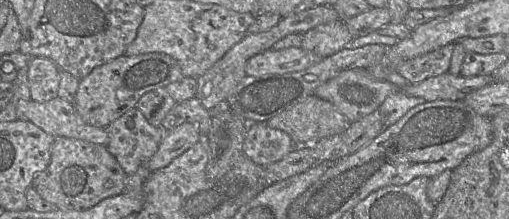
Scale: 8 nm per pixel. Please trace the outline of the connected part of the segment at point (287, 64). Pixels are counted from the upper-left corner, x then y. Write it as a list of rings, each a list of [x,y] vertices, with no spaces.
[[[302,47],[282,50],[269,49],[249,59],[245,72],[246,76],[253,77],[281,75],[305,70],[322,59],[324,58]]]

